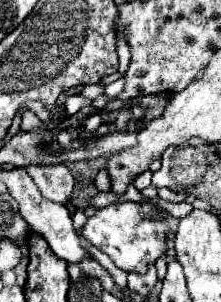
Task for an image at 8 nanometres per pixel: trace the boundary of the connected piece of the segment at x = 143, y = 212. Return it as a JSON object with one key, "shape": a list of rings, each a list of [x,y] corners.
{"shape":[[[114,202],[106,208],[96,210],[96,214],[88,218],[88,222],[82,228],[82,236],[90,240],[98,250],[108,254],[118,268],[122,268],[124,272],[136,272],[136,274],[146,274],[150,264],[166,256],[168,232],[170,232],[170,226],[162,210],[148,202],[146,204]]]}

